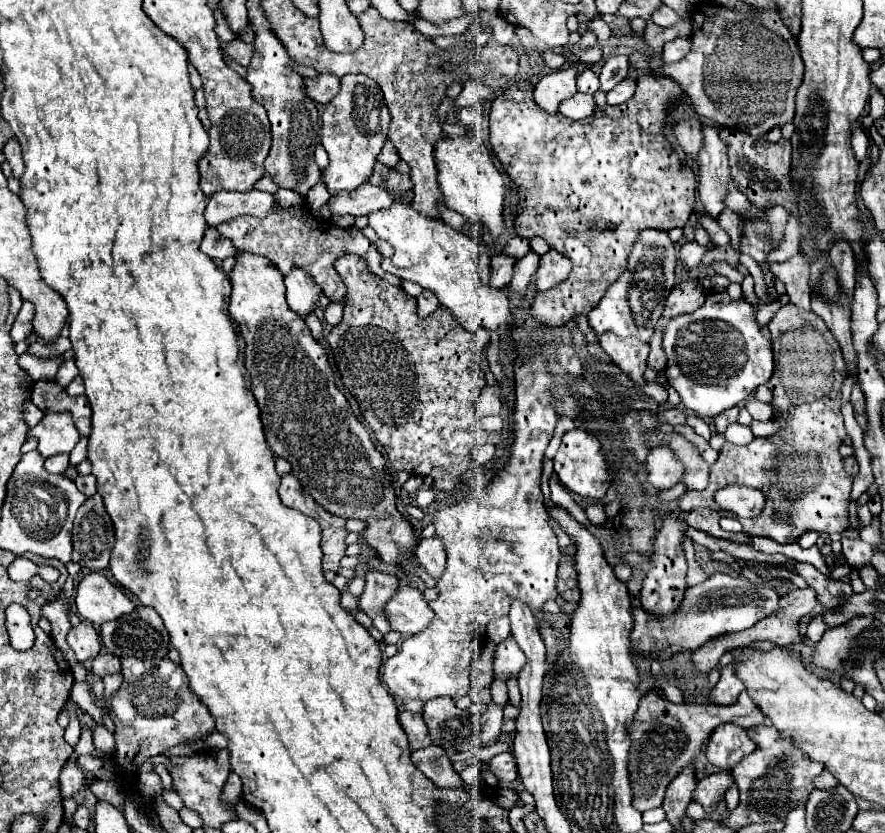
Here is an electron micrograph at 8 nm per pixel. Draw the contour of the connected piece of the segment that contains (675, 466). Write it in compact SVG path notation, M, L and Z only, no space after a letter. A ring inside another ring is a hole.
M667 446L651 449L647 456L647 482L657 490L667 490L675 486L683 474L683 466L675 462L675 456Z

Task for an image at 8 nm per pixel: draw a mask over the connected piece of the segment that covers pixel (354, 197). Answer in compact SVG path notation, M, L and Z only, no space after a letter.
M363 184L351 194L339 194L327 202L333 214L353 214L353 216L367 216L377 210L385 210L393 204L393 196L383 186Z

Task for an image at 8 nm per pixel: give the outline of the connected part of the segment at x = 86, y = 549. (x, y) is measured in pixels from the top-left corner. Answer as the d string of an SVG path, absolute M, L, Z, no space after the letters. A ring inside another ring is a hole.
M101 496L87 498L73 520L73 562L89 570L105 570L109 566L115 530L105 512Z

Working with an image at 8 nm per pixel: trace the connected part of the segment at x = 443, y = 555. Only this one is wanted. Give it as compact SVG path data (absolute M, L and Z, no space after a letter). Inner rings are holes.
M437 536L423 538L415 548L415 556L429 576L439 578L443 574L445 564L447 564L447 552L443 550L443 544L439 542Z

